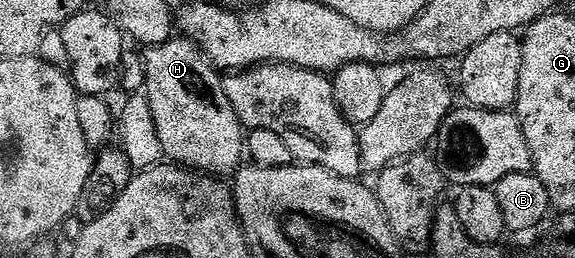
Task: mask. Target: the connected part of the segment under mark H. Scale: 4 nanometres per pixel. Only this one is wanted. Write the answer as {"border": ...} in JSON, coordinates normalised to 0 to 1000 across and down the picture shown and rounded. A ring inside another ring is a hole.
{"border":[[[297,151],[283,174],[264,174],[252,194],[254,341],[250,372],[261,391],[271,508],[278,508],[283,612],[320,655],[334,655],[381,694],[414,667],[424,624],[424,488],[414,469],[397,368],[390,368],[388,287],[351,209],[351,190],[329,151]]]}

